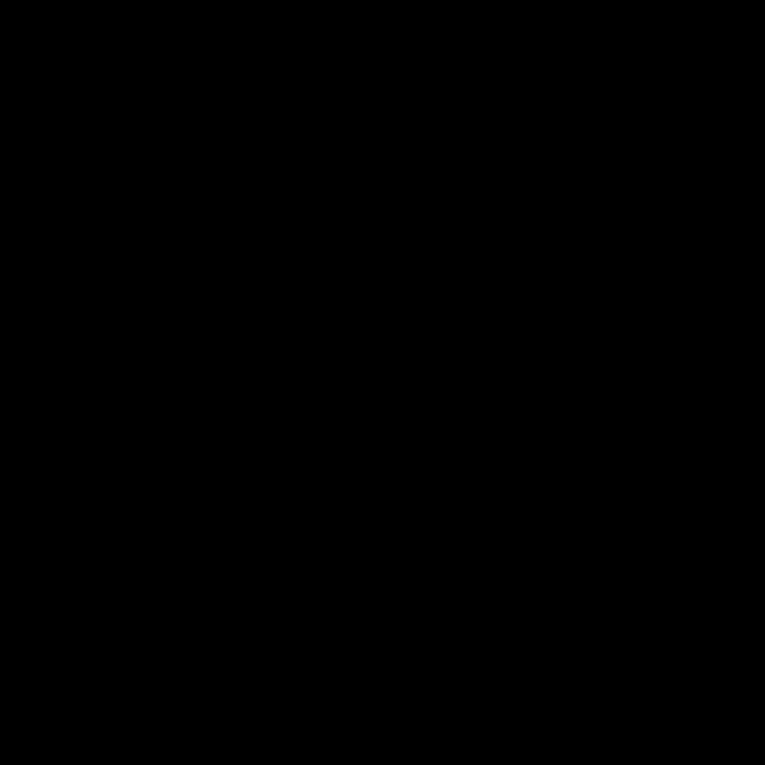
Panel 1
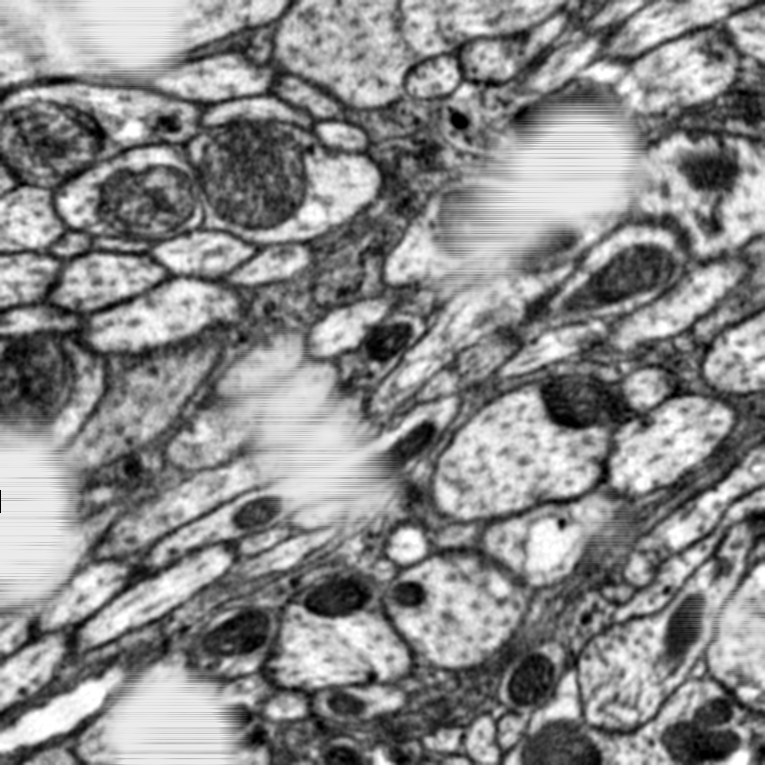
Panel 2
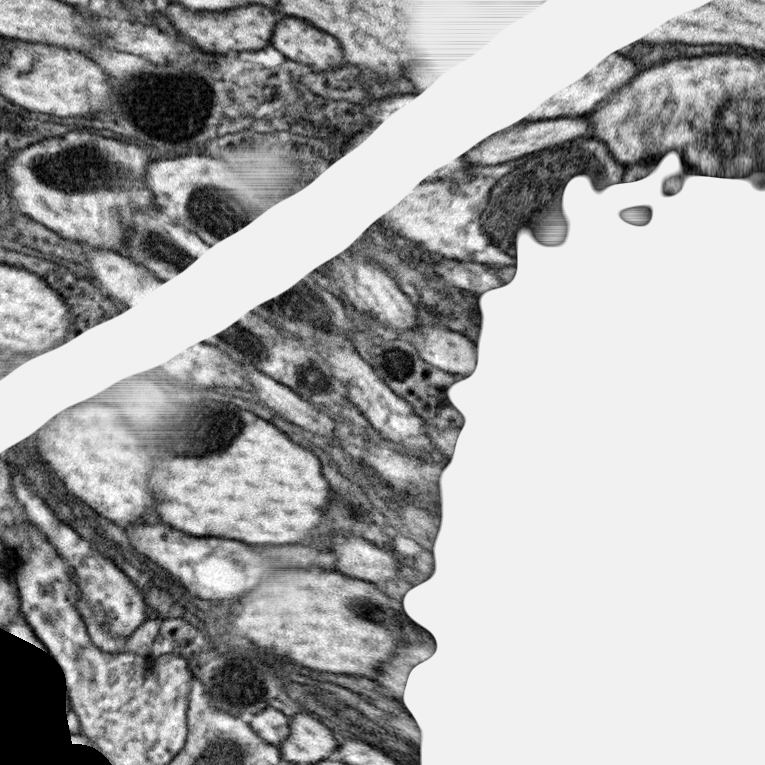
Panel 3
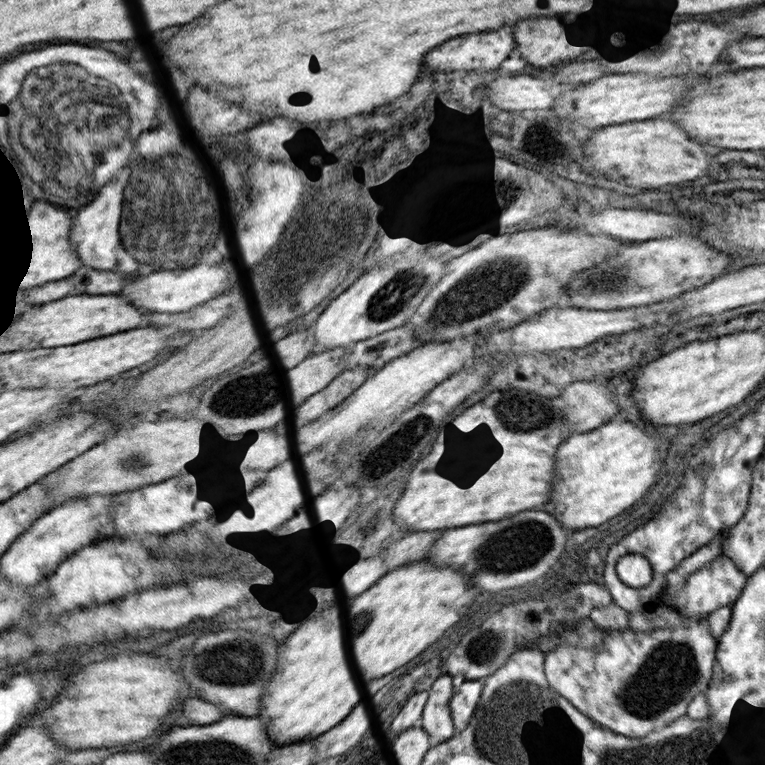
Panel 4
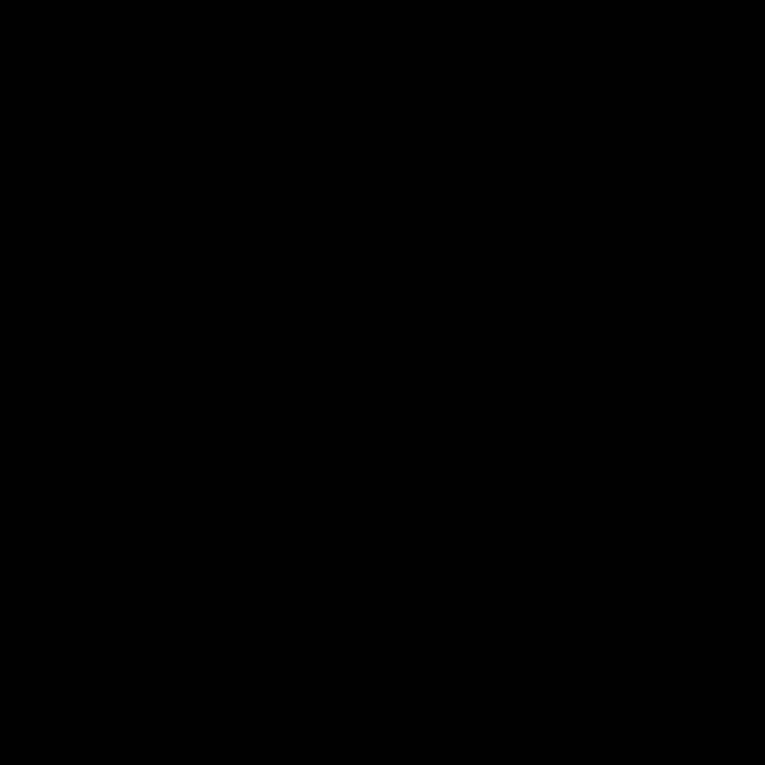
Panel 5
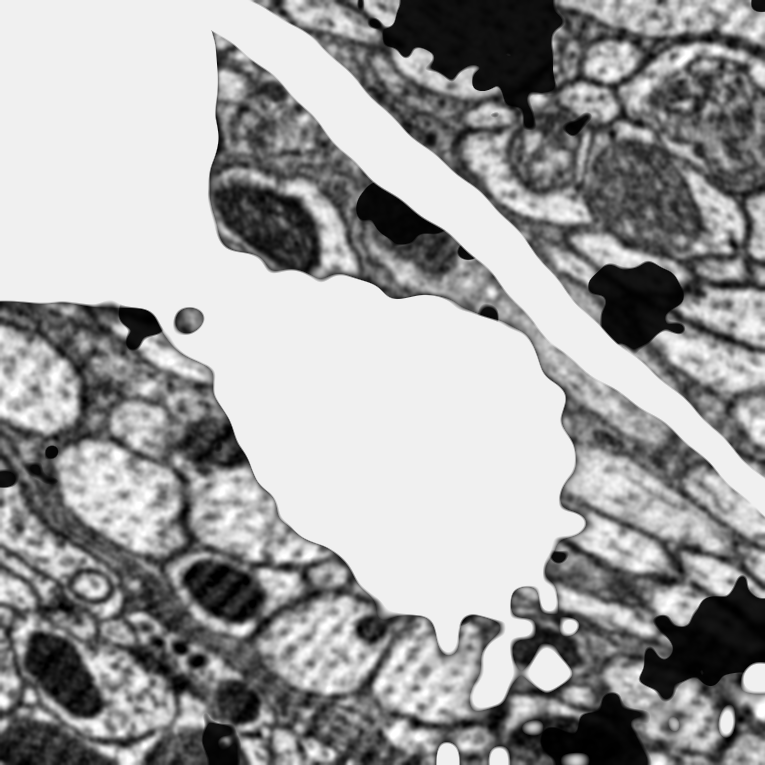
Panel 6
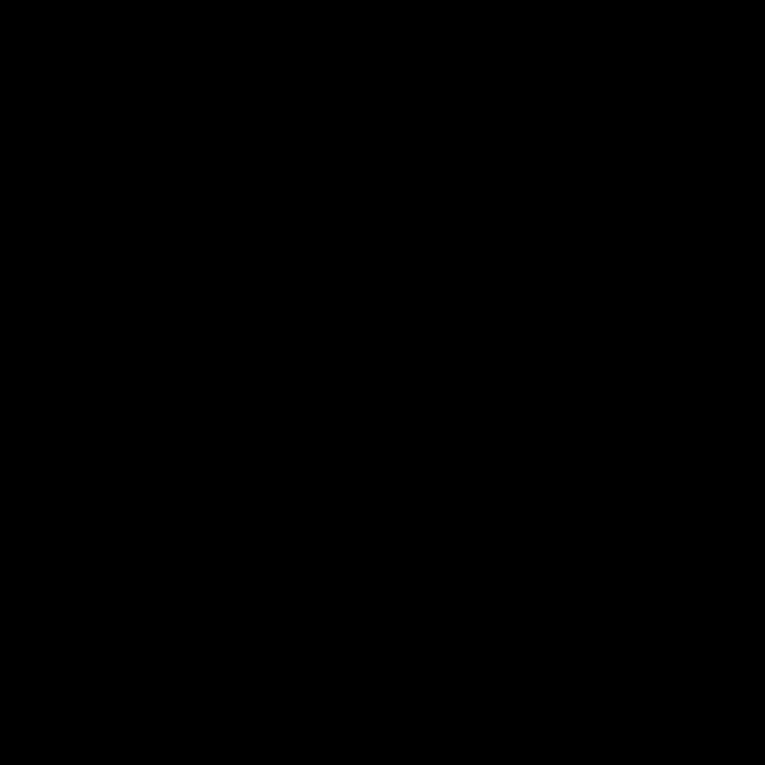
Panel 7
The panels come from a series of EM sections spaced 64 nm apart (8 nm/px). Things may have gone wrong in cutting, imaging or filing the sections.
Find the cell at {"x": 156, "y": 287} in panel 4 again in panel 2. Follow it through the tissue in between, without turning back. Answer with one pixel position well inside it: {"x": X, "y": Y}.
{"x": 207, "y": 254}

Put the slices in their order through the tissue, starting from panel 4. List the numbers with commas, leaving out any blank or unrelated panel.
4, 6, 2, 3

